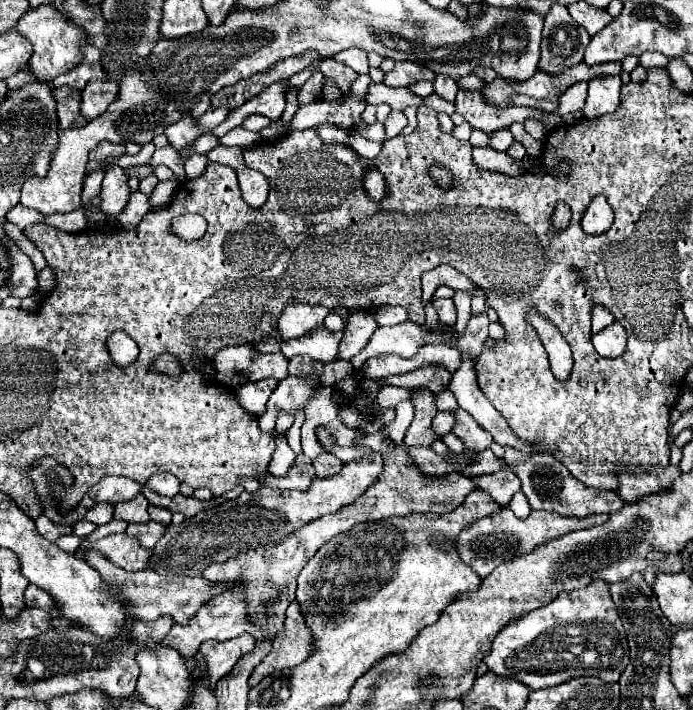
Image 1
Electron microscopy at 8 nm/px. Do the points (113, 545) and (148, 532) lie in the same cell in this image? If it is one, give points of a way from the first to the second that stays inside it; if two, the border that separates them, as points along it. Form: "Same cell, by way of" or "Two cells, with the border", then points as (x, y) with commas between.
Two cells, with the border (124, 533), (126, 536), (129, 536), (130, 538), (137, 538), (140, 541), (141, 547), (143, 547), (143, 549), (152, 550)

